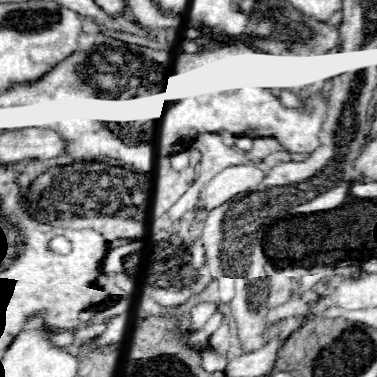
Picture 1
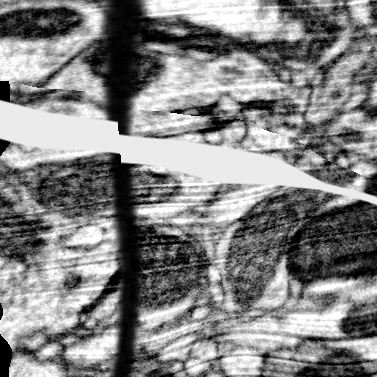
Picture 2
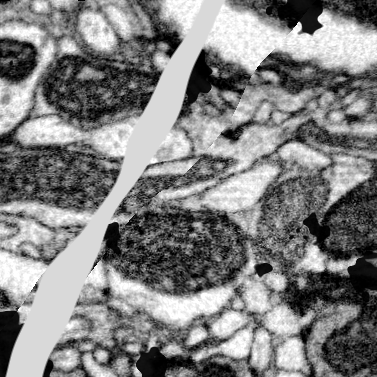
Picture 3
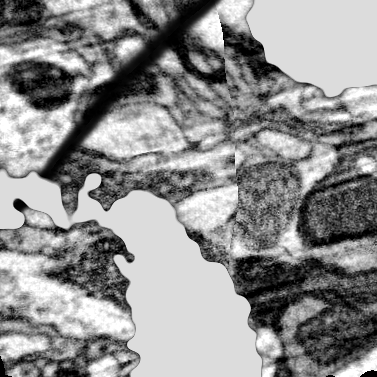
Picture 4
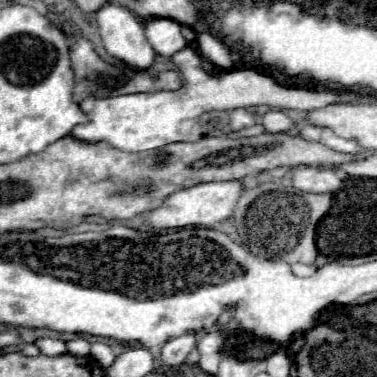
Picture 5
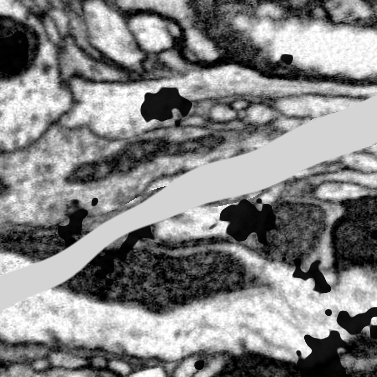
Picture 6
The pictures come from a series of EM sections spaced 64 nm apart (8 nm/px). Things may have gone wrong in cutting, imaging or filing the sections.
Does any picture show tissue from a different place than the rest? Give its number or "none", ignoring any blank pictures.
none

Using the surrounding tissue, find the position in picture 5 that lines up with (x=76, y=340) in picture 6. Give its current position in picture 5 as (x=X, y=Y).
(x=56, y=325)

